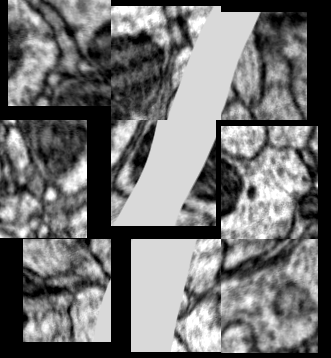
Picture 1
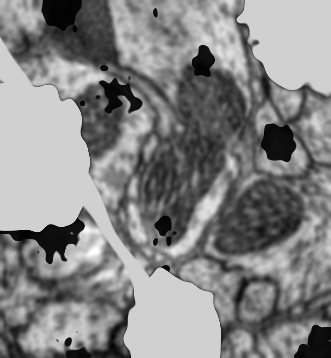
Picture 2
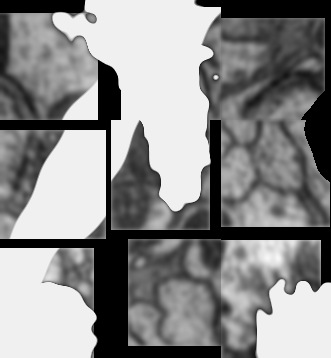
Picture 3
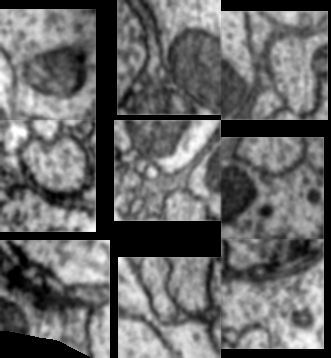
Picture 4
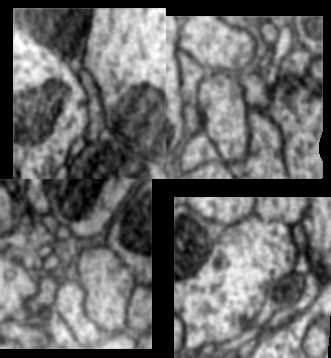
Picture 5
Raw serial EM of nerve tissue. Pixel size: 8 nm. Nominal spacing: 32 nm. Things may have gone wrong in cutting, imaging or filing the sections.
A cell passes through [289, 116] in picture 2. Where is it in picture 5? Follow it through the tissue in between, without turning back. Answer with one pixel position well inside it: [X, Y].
[222, 98]

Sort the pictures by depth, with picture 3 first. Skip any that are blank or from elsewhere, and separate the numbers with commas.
3, 4, 1, 5, 2

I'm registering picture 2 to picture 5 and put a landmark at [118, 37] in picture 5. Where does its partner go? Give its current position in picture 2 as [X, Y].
[148, 29]

